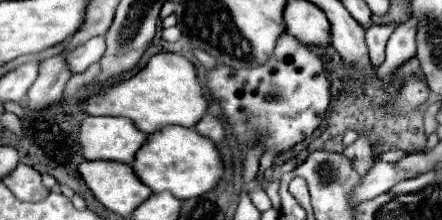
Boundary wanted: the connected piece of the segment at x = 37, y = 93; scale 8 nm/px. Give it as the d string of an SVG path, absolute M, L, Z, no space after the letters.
M54 55L40 63L40 75L28 91L28 107L42 111L62 99L64 87L72 77L64 55Z

